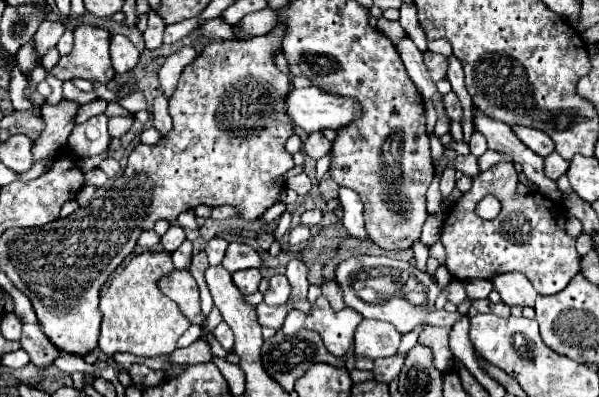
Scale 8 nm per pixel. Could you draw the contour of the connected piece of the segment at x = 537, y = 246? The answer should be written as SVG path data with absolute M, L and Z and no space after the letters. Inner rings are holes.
M499 162L473 178L471 190L453 204L443 222L441 242L447 252L445 266L451 276L461 282L473 278L489 280L497 274L521 272L539 294L557 294L581 272L581 256L575 250L575 238L565 230L565 206L547 200L547 196L539 192L517 196L517 182L517 172L509 162ZM489 194L501 202L501 212L493 220L483 220L475 214L475 206Z

